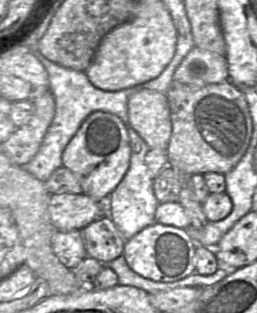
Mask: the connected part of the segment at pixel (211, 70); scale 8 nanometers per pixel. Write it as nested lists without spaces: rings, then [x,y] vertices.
[[[194,46],[174,72],[173,80],[192,86],[205,86],[229,80],[225,56]]]

